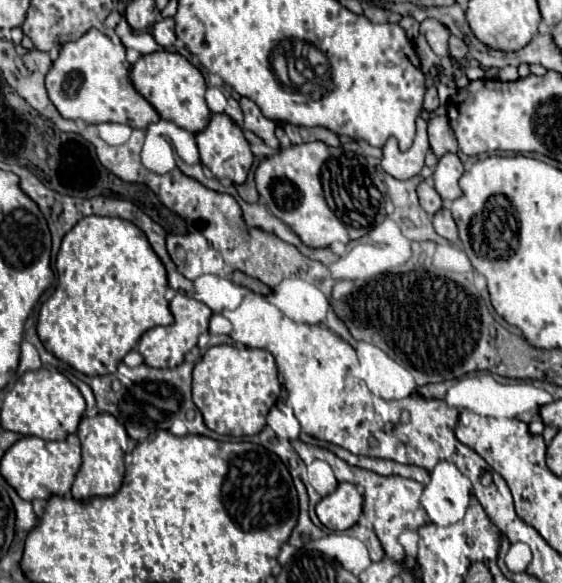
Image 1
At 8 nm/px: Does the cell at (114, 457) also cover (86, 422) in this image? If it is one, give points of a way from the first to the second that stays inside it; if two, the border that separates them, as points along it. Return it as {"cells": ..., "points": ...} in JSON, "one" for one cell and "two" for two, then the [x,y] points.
{"cells":"one","points":[[104,450],[100,430]]}

